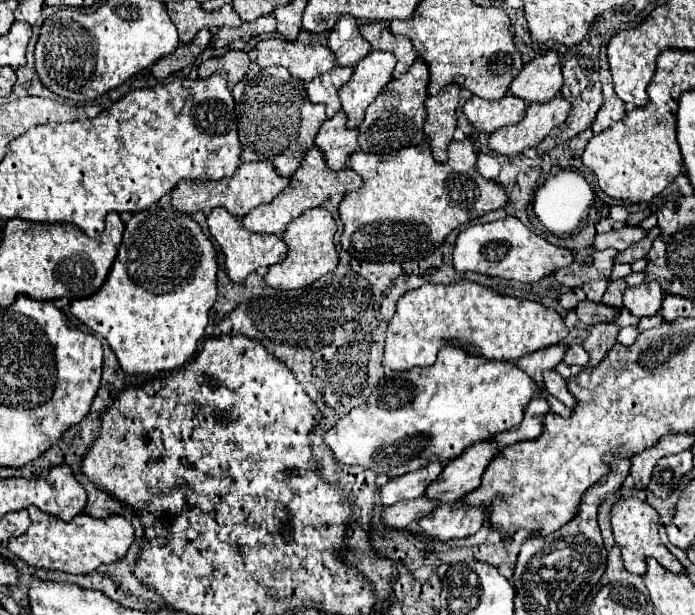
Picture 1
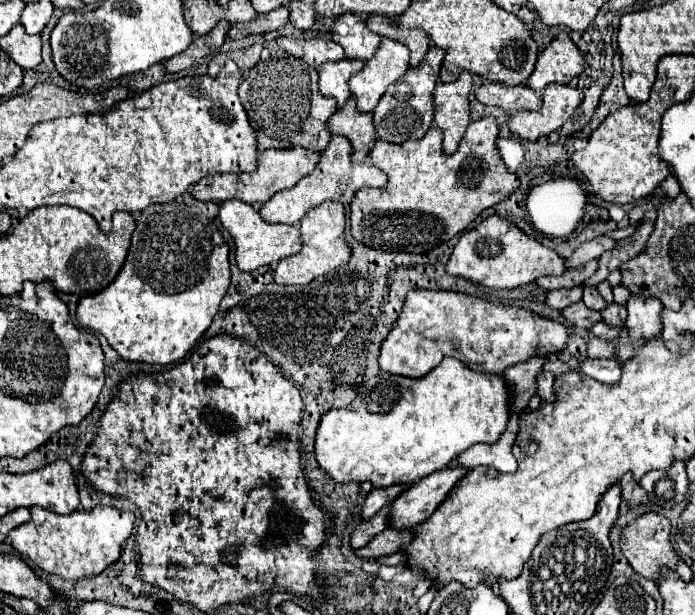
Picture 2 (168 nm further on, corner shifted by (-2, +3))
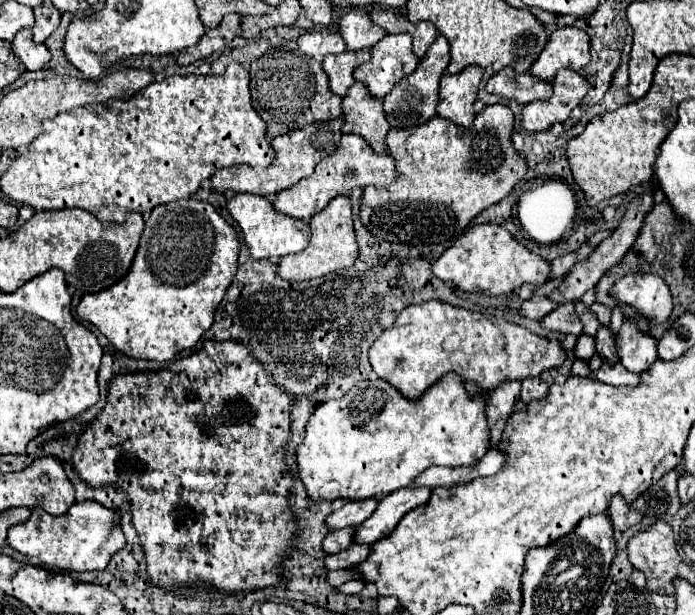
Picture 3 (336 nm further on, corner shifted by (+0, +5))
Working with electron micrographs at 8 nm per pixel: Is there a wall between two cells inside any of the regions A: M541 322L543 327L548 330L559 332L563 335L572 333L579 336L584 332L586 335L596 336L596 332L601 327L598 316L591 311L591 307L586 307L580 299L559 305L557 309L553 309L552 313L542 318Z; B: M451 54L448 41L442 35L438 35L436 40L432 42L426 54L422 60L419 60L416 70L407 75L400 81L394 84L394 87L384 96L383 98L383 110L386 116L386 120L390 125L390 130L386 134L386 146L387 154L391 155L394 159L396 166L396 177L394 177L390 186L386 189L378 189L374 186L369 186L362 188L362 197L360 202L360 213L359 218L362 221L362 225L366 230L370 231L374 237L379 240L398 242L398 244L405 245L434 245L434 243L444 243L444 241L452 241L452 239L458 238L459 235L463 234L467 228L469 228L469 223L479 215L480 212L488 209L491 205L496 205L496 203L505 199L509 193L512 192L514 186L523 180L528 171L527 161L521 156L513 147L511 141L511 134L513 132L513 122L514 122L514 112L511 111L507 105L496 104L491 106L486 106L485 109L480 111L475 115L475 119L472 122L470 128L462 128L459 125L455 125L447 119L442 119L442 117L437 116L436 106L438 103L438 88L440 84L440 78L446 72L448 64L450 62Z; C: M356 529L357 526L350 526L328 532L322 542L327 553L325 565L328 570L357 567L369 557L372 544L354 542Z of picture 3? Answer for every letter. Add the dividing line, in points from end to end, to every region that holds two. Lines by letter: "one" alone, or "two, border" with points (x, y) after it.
A: two, border (573, 302), (574, 312), (583, 323), (583, 331)
B: two, border (436, 116), (434, 115), (427, 121), (410, 128), (390, 128)
C: two, border (355, 542), (338, 552), (327, 554)

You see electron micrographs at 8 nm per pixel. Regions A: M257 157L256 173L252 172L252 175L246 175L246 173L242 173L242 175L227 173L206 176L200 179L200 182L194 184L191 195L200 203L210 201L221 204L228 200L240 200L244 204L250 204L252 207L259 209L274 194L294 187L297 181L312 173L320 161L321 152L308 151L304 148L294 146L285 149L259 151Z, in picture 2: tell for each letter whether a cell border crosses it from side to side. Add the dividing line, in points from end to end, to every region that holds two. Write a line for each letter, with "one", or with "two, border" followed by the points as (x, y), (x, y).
A: one

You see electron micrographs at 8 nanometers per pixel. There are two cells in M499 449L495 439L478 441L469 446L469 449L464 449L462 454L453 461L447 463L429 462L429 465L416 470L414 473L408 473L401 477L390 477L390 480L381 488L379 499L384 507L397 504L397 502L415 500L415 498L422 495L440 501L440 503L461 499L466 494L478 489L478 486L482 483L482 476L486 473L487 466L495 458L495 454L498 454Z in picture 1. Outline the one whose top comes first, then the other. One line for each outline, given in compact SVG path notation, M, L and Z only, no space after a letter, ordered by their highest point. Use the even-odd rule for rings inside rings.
M495 439L475 442L455 460L445 463L442 474L426 489L425 495L447 503L478 489L487 466L499 449Z
M433 461L414 473L401 477L390 477L390 480L380 490L381 503L384 507L391 506L397 502L415 500L415 498L425 495L426 489L442 474L444 466L445 463Z

